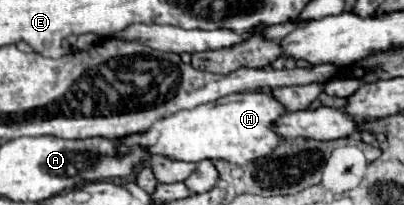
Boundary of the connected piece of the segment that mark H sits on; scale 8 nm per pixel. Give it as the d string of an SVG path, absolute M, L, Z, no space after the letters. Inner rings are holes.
M269 91L233 93L195 107L193 111L179 111L169 119L153 123L153 127L143 133L129 135L125 141L149 147L151 155L173 155L173 159L189 159L195 163L203 159L225 159L235 165L247 165L259 157L269 157L281 143L281 135L277 135L273 125L285 113L285 105Z

